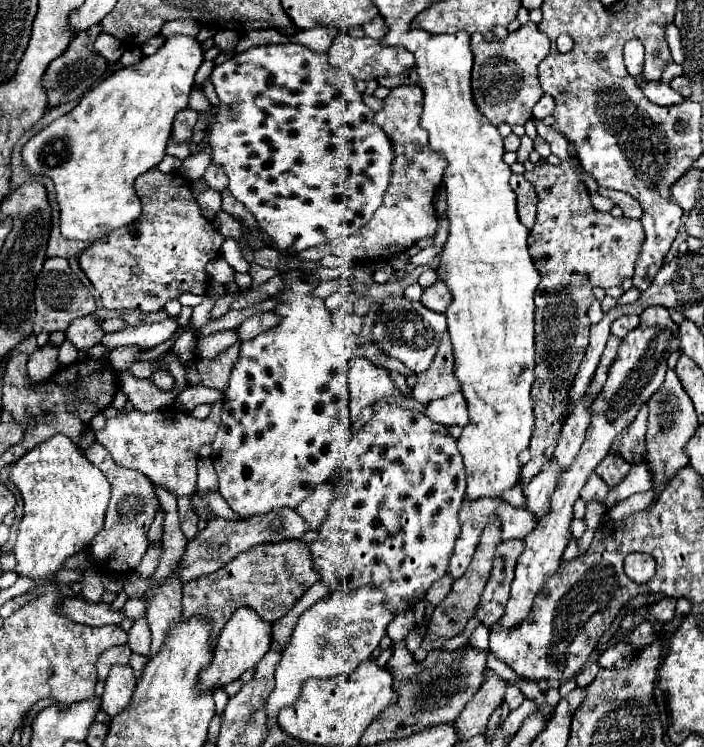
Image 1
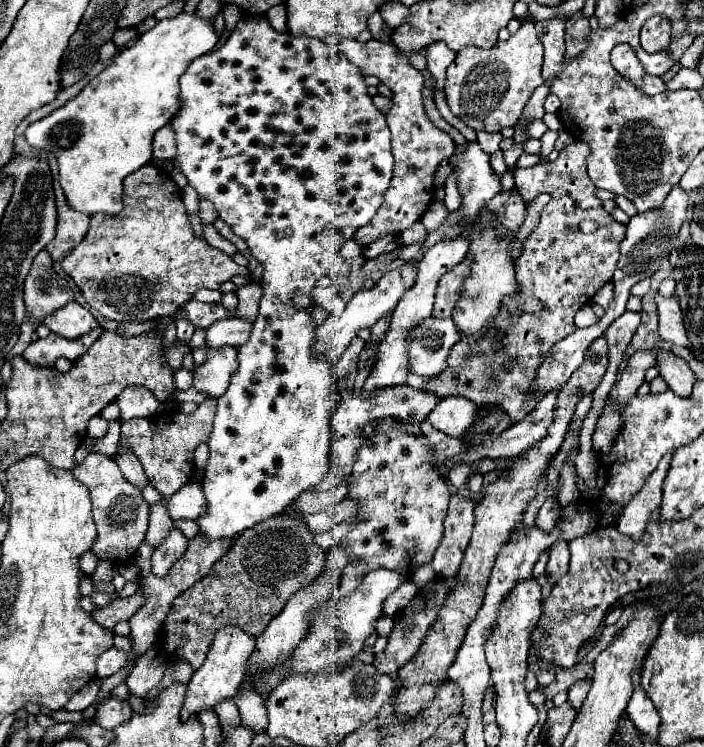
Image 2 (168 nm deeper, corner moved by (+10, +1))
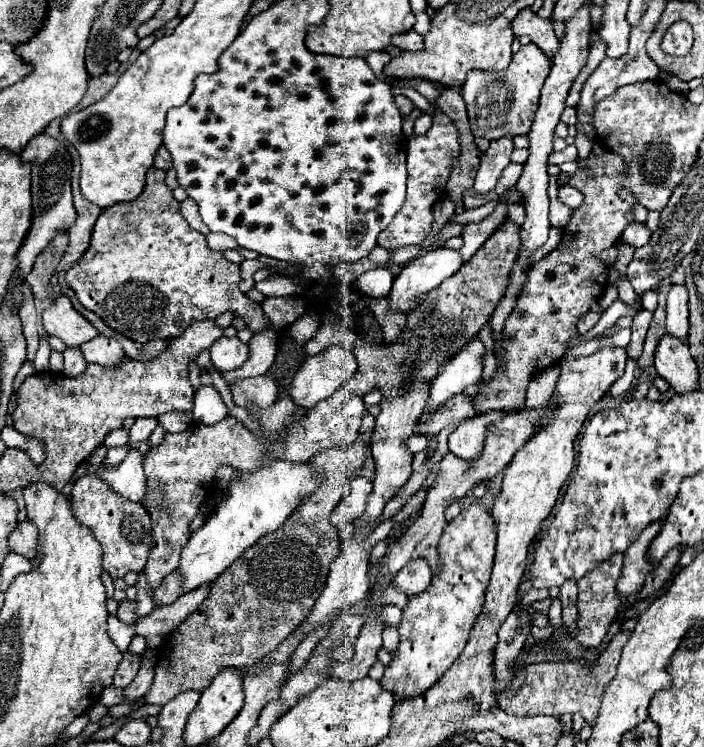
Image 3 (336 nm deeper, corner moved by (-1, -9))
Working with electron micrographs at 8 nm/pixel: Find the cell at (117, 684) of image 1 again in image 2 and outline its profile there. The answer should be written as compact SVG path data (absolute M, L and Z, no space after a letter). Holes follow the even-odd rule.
M109 695L99 701L97 713L95 713L95 723L99 723L105 729L113 729L113 727L121 725L123 721L127 721L129 713L131 713L131 705L127 701L117 699L115 695Z

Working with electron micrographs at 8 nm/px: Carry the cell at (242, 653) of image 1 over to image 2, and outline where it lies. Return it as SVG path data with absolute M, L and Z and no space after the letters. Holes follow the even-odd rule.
M225 625L219 629L219 633L213 639L213 645L207 653L205 663L193 673L191 681L187 683L187 695L185 703L181 707L181 719L189 719L191 715L197 715L203 709L213 709L219 701L233 697L239 683L245 677L245 665L255 649L255 637L243 631L237 625Z

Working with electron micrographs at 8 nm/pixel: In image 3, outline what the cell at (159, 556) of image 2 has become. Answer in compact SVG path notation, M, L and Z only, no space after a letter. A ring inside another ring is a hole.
M176 571L172 575L168 575L168 579L164 579L164 585L160 585L154 591L154 605L162 607L162 605L170 605L180 597L180 575L176 575Z

